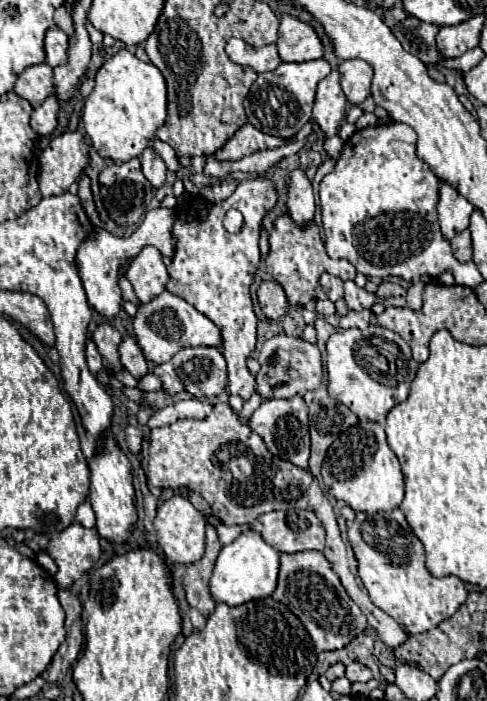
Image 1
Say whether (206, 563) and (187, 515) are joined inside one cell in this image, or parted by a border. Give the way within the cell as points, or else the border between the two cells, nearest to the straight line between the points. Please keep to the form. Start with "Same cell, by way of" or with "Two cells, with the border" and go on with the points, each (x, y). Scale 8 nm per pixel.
Two cells, with the border (186, 566), (190, 565), (191, 563), (195, 563), (195, 561), (201, 559), (201, 557), (204, 555), (206, 528), (208, 524)

